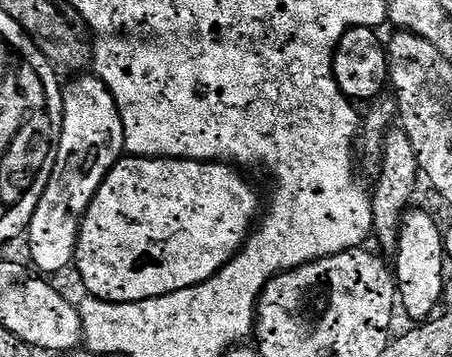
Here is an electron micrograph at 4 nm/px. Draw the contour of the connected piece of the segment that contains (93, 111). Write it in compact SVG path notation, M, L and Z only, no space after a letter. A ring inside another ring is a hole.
M76 75L72 81L63 86L64 95L64 122L62 123L62 135L58 155L54 163L54 171L50 175L50 183L46 183L46 191L42 191L42 199L38 199L38 205L34 215L27 222L26 240L30 255L39 268L41 274L58 273L68 268L75 260L77 239L80 237L82 219L106 175L125 156L124 128L122 127L122 115L118 111L118 103L114 95L95 75Z

